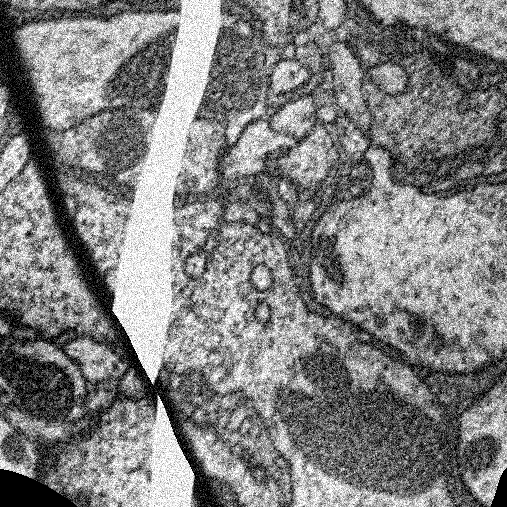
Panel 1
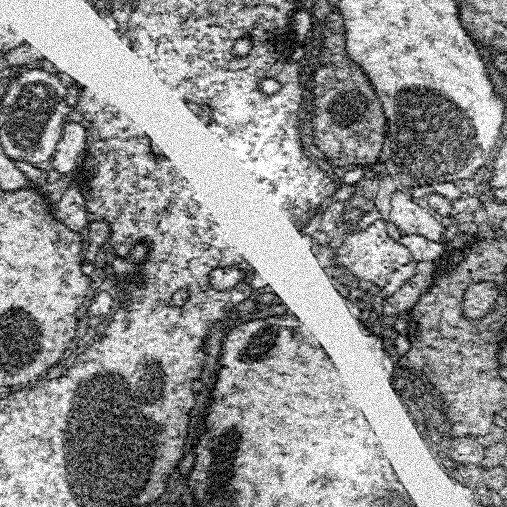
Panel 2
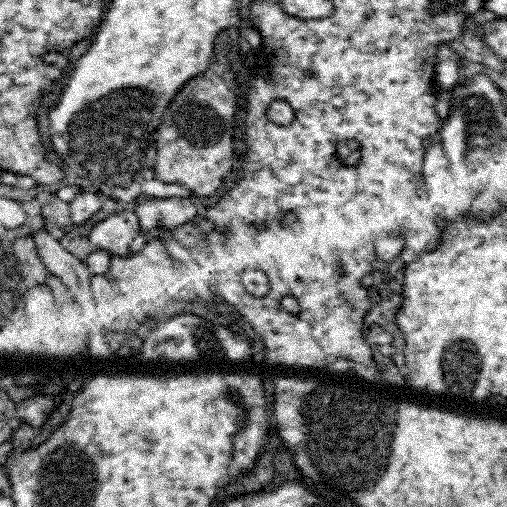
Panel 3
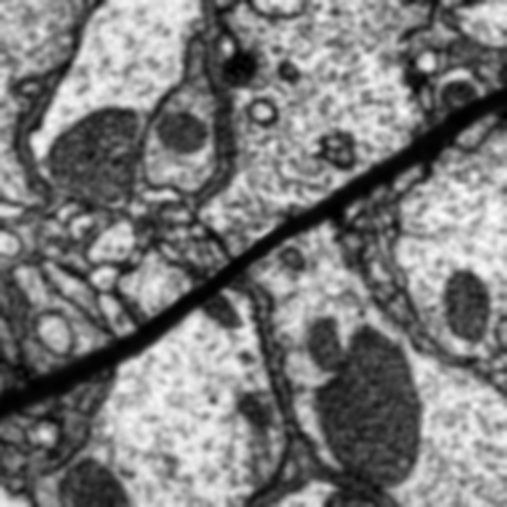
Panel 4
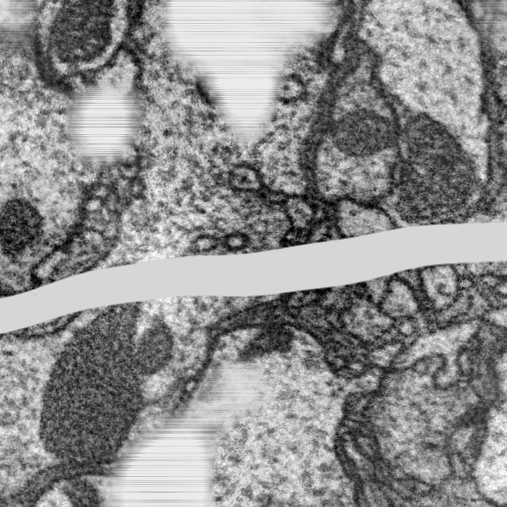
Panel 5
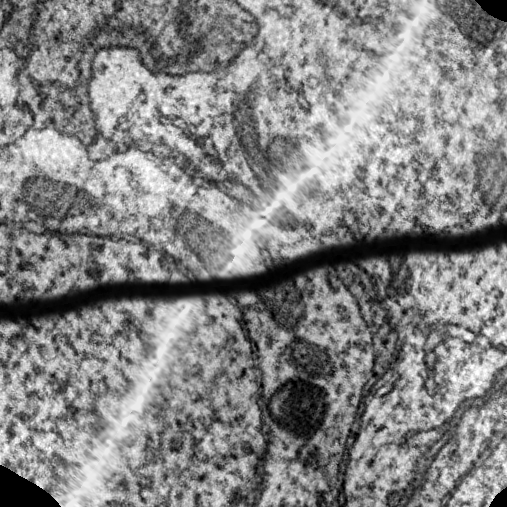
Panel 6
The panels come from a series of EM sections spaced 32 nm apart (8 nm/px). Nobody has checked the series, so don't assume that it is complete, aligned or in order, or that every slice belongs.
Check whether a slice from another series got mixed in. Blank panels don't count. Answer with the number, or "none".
6

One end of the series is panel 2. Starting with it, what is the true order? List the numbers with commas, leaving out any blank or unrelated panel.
2, 4, 3, 1, 5

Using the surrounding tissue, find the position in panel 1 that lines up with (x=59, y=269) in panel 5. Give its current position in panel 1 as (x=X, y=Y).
(x=260, y=460)

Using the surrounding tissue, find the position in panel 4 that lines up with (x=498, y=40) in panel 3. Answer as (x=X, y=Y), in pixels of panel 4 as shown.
(x=472, y=26)

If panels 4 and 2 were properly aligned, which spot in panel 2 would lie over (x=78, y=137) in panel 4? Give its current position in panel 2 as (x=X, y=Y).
(x=449, y=114)

